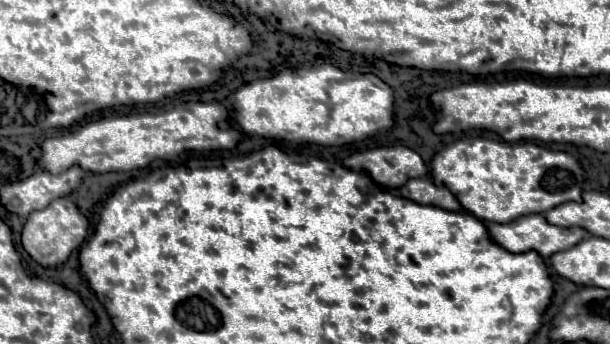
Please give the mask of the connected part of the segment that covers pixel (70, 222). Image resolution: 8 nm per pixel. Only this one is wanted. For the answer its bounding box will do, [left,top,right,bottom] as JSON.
[21,197,87,267]

